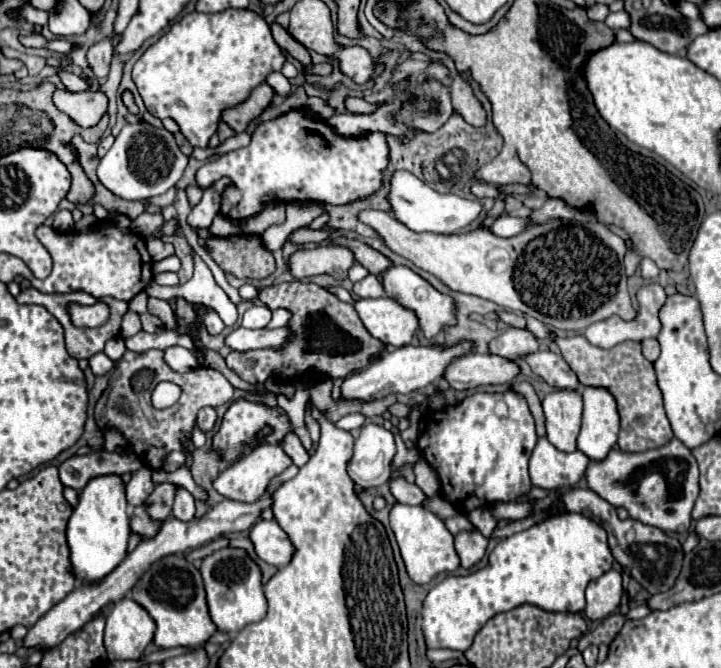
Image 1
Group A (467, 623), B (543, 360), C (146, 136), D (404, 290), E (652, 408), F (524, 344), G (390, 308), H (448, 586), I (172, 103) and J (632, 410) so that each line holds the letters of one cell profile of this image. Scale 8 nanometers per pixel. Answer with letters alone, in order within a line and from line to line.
A H
B
C
D
E J
F
G
I

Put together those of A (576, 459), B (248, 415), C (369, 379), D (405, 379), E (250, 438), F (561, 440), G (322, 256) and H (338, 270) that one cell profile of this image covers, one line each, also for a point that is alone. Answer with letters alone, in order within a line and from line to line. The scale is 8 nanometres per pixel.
A
B E
C D
F
G H

